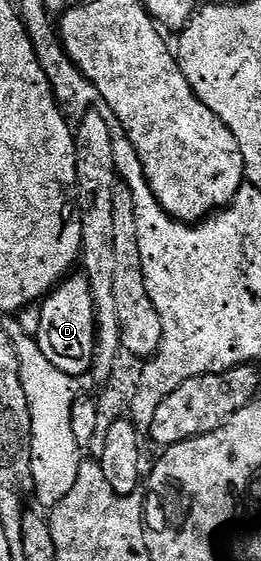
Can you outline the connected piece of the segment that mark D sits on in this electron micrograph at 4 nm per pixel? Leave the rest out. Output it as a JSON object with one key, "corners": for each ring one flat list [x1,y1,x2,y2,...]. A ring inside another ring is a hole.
{"corners":[[68,275,59,281,46,296,42,297,39,308,39,336,37,343,41,354,49,358,57,370,66,376,78,378,82,372,90,373,95,358,95,303,86,275]]}

